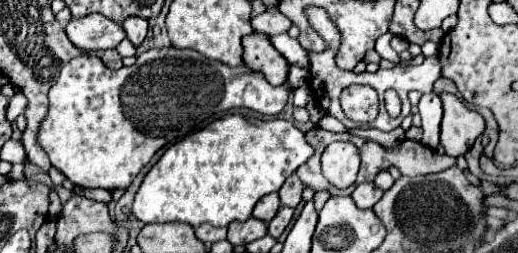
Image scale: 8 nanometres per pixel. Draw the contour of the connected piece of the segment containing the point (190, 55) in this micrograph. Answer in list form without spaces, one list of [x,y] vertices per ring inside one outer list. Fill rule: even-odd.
[[[172,46],[148,50],[138,56],[134,66],[124,66],[120,70],[110,70],[94,54],[82,54],[62,68],[48,92],[48,114],[40,122],[38,144],[50,156],[52,166],[76,186],[108,190],[128,188],[162,146],[182,140],[210,116],[232,108],[250,108],[260,114],[276,116],[286,106],[290,94],[292,86],[288,82],[272,86],[264,74],[254,72],[248,66],[230,68],[222,62],[204,58],[196,50],[178,50]]]

